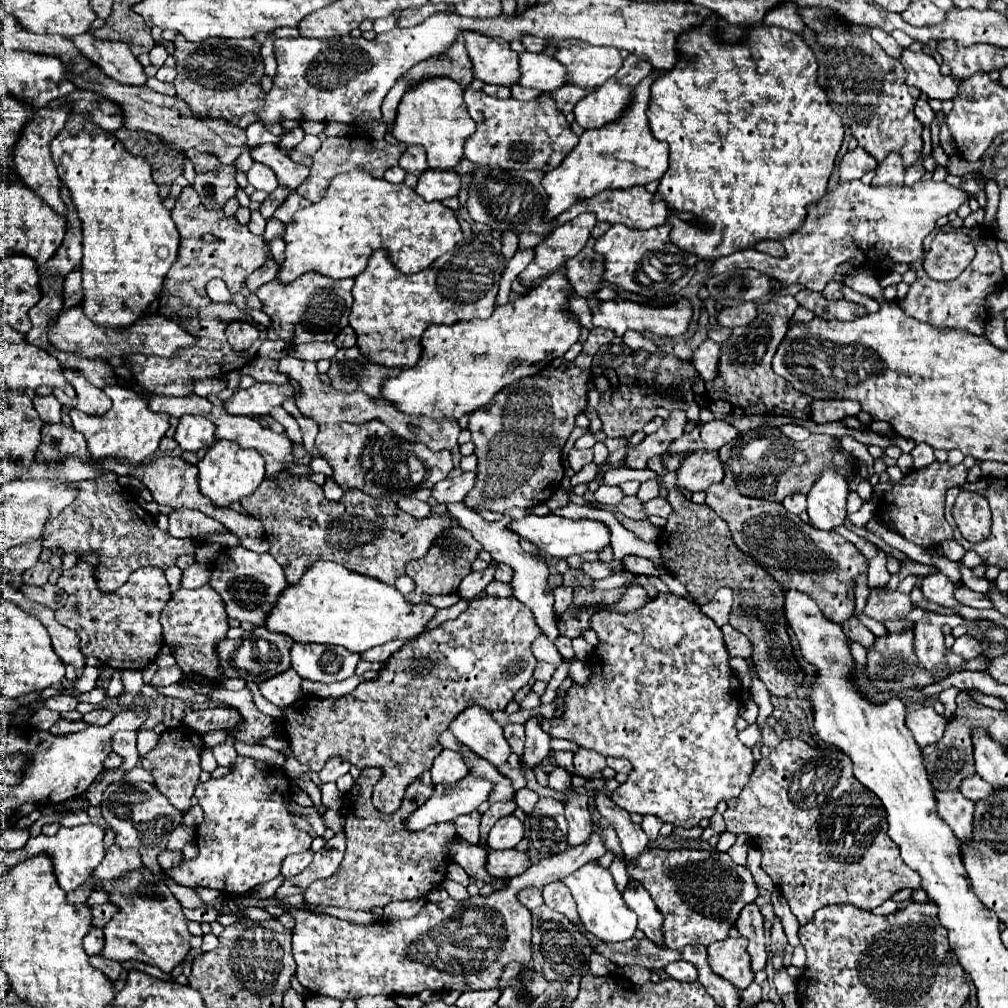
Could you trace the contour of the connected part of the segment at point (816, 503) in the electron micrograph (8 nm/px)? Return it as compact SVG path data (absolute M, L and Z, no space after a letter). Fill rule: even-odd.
M825 469L807 495L809 523L821 531L833 531L847 517L847 479L833 469Z

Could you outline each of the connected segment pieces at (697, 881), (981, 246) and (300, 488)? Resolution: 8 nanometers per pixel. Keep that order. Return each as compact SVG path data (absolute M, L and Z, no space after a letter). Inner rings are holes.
M647 849L635 863L627 863L629 885L641 885L649 891L657 909L663 913L663 937L669 949L683 949L685 945L705 945L709 947L715 941L723 941L729 937L729 931L739 917L739 911L757 899L757 885L747 867L735 865L727 853L721 851L701 851L701 849Z
M981 231L979 235L973 235L973 241L977 247L977 255L967 267L967 271L963 271L963 275L955 281L933 281L927 277L925 271L917 271L917 281L911 285L905 301L899 303L907 315L939 329L965 329L973 335L985 333L985 323L989 317L985 297L1003 289L1005 273L1001 269L1001 257L997 255L995 235L991 231Z
M279 471L275 479L265 479L255 495L239 503L247 515L263 523L265 537L271 543L269 553L283 567L287 583L297 583L299 575L317 559L323 559L393 585L395 579L405 573L407 561L423 557L435 537L453 525L451 519L439 515L417 521L397 509L393 501L369 499L369 495L361 491L345 491L343 499L333 503L323 497L323 489L309 477L291 475L289 471Z

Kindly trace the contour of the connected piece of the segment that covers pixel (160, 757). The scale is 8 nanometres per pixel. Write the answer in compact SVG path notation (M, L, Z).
M177 725L173 729L167 729L161 737L159 743L141 757L143 769L147 769L153 779L157 789L175 805L181 813L187 813L191 809L191 797L193 791L199 783L199 773L201 773L201 751L203 751L203 737L197 731L191 731L187 725Z

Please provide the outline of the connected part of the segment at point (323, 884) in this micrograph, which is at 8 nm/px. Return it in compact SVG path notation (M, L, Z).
M379 768L363 769L355 785L343 795L341 813L345 817L343 831L347 835L345 859L331 877L315 881L307 887L307 903L369 911L373 907L385 907L393 901L419 899L435 889L445 877L445 869L451 863L447 841L455 837L455 825L439 823L425 827L423 831L407 831L407 827L403 827L403 819L407 819L415 807L421 807L431 797L433 783L429 771L411 783L411 787L407 787L403 805L391 815L379 813L371 803L371 791L382 776L383 772Z

